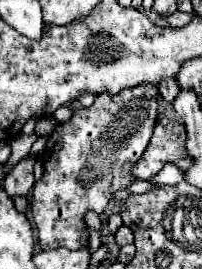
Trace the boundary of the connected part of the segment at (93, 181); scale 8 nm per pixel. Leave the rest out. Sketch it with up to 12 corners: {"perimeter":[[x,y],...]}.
{"perimeter":[[157,87],[97,95],[55,127],[33,187],[43,251],[87,245],[137,181]]}

